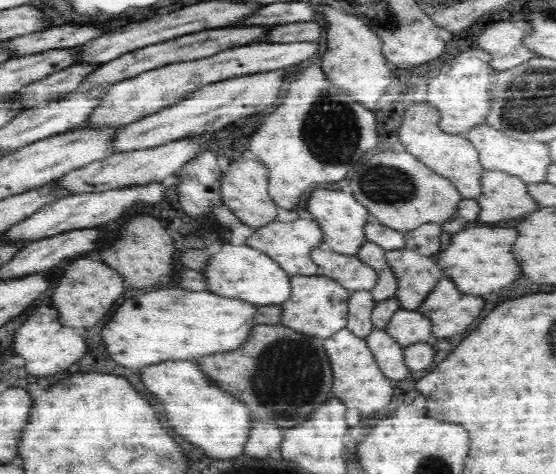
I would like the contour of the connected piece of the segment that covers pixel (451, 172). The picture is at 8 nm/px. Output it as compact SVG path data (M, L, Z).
M415 104L405 112L403 124L399 128L399 142L403 142L403 149L413 153L435 173L449 179L463 198L477 198L481 196L481 178L484 169L477 149L463 135L451 135L443 132L439 127L438 110L431 105Z

